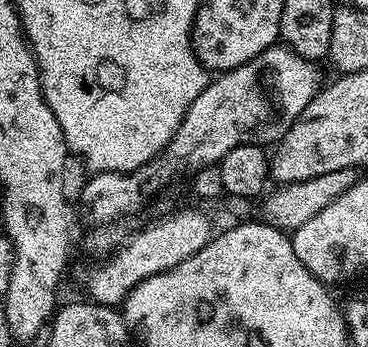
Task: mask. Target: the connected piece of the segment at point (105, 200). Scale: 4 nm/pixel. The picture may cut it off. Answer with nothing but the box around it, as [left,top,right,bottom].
[80,45,322,225]

